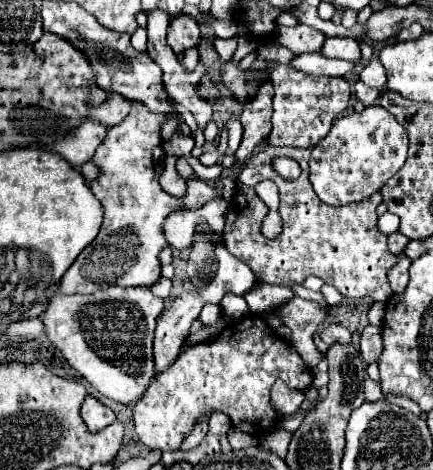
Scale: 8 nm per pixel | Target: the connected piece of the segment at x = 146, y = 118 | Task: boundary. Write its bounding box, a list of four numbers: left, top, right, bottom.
[61,103,223,293]

